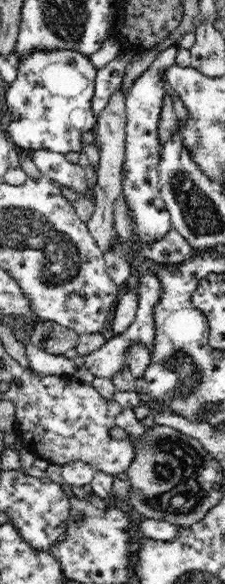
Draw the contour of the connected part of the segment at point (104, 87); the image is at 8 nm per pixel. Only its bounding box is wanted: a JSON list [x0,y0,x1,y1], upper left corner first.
[92,45,135,117]

